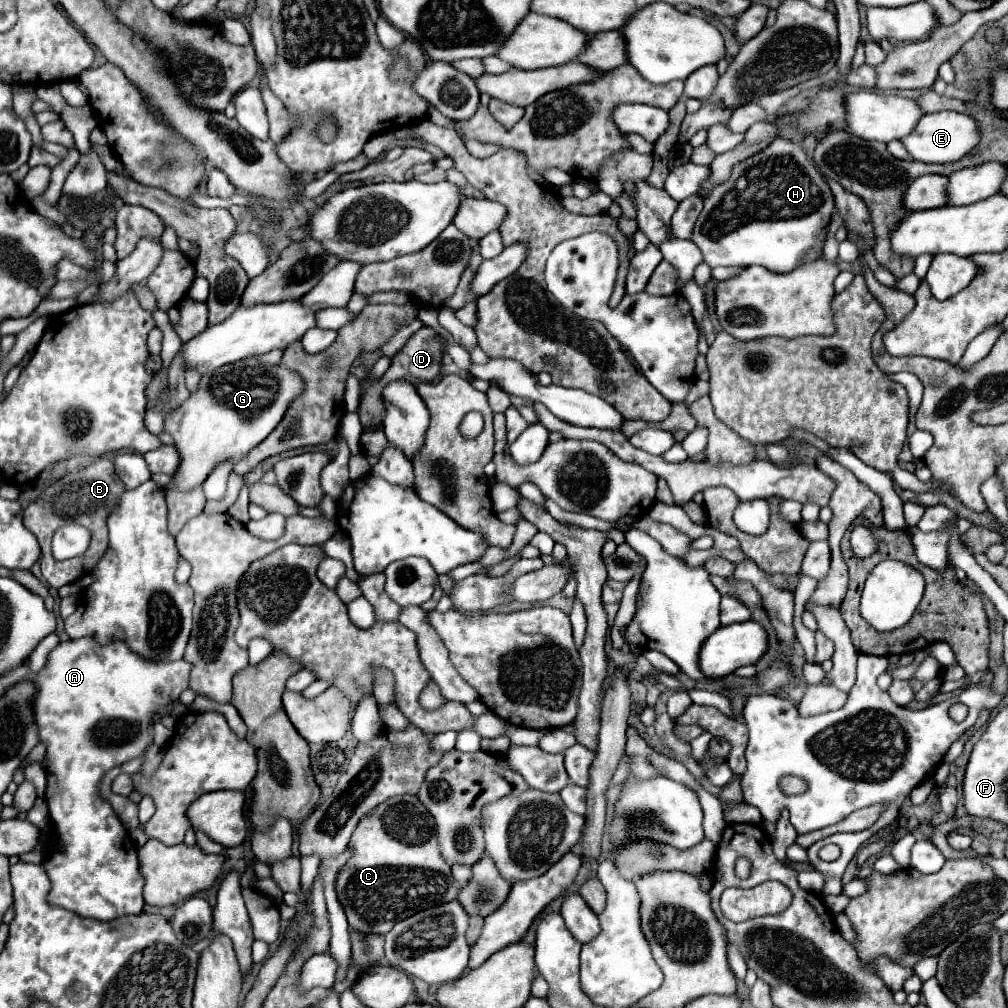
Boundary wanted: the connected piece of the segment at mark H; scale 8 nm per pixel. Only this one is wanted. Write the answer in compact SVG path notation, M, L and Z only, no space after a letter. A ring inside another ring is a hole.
M778 137L762 153L736 163L730 177L708 191L690 241L698 245L710 267L762 265L774 273L790 273L808 251L824 247L826 227L834 211L834 195L804 149L790 139ZM752 215L780 217L752 221Z

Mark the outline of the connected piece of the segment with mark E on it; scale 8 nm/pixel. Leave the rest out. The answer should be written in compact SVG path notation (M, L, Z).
M938 111L938 113L928 113L920 117L916 129L900 139L906 151L910 153L910 159L922 161L922 163L954 163L962 159L968 149L978 145L978 125L972 121L970 115L956 113L956 111Z

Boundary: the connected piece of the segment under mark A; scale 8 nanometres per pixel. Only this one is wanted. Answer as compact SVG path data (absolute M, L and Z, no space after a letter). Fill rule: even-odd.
M84 637L60 643L50 653L46 667L32 675L38 687L32 705L40 741L48 745L46 803L58 836L56 853L40 863L52 883L50 905L98 921L138 915L144 909L144 879L138 869L136 845L130 845L110 803L100 799L98 783L108 769L144 753L152 743L150 719L154 711L176 701L188 689L188 673L190 665L184 659L152 663L132 653L124 641L100 647Z

